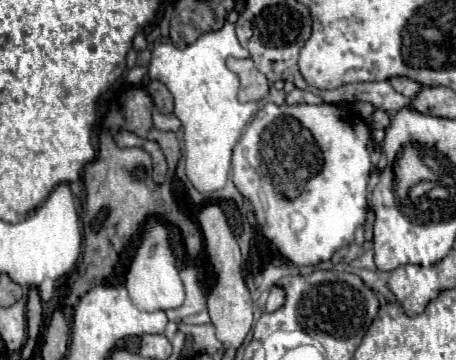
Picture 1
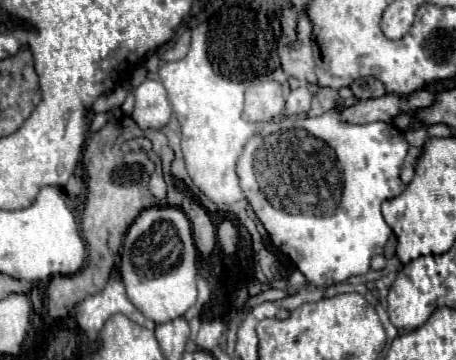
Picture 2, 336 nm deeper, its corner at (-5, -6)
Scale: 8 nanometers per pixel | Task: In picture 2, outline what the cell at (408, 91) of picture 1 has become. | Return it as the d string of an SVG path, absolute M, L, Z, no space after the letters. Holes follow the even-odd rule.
M359 78L355 80L351 86L351 92L355 94L355 98L359 100L369 100L369 98L381 98L385 96L385 86L377 80L377 78Z

